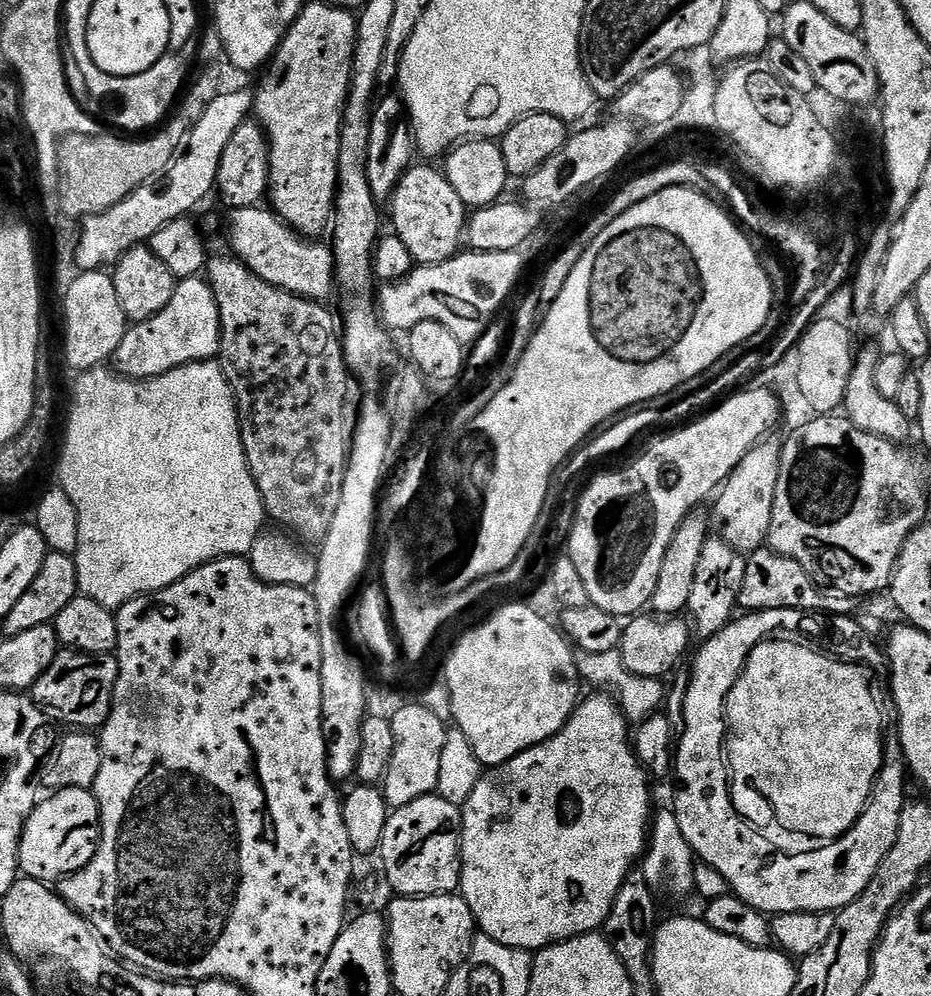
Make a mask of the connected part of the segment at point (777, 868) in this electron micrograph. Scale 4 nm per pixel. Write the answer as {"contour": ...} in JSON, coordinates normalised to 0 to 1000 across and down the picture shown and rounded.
{"contour":[[[836,612],[795,616],[779,631],[771,633],[771,637],[767,637],[751,648],[752,656],[743,667],[737,693],[735,729],[724,751],[724,783],[730,786],[730,792],[726,795],[724,814],[733,837],[747,858],[755,866],[767,869],[767,873],[771,873],[771,878],[780,882],[783,893],[797,906],[822,918],[899,917],[913,906],[917,906],[917,902],[922,902],[926,894],[930,894],[930,890],[934,890],[934,882],[939,882],[943,869],[947,869],[952,857],[956,857],[956,853],[962,847],[967,823],[956,823],[959,800],[952,795],[941,795],[932,810],[922,821],[922,825],[908,839],[900,839],[897,843],[881,849],[885,851],[876,851],[873,855],[866,855],[866,845],[880,844],[879,835],[846,831],[842,824],[834,819],[834,815],[829,815],[829,819],[825,819],[821,827],[808,823],[805,819],[798,821],[793,817],[786,804],[784,772],[780,762],[782,698],[784,693],[788,693],[788,685],[793,685],[803,664],[803,658],[821,643],[830,642],[837,636],[834,634],[841,629],[842,621],[843,619]]]}

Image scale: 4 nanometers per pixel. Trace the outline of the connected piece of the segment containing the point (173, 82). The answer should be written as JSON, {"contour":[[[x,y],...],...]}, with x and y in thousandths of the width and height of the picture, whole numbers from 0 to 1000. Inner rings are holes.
{"contour":[[[199,50],[177,54],[169,64],[161,66],[161,70],[147,76],[119,76],[107,68],[105,74],[112,73],[114,86],[112,88],[92,86],[92,89],[96,90],[98,103],[103,104],[104,114],[114,123],[121,124],[125,128],[121,130],[132,131],[137,135],[150,135],[146,133],[153,132],[154,129],[164,128],[163,130],[166,130],[186,111],[187,105],[199,87],[198,79],[202,76],[202,67],[206,62],[208,63],[207,53]],[[193,87],[195,87],[194,92]],[[129,129],[134,129],[134,131]]]}

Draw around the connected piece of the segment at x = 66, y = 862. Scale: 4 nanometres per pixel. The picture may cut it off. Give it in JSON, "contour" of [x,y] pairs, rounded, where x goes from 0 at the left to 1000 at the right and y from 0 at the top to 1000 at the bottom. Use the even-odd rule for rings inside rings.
{"contour":[[[84,789],[61,792],[49,803],[44,802],[29,822],[20,845],[21,876],[33,884],[50,888],[59,887],[70,880],[85,876],[98,865],[107,847],[107,810],[98,794]]]}

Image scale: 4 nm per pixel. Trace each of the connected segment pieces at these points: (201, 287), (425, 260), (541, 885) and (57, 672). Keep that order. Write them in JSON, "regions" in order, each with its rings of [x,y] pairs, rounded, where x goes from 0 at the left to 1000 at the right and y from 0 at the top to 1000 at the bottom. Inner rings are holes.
{"regions":[[[[206,277],[203,281],[194,281],[187,291],[187,299],[183,299],[183,307],[165,319],[157,323],[148,323],[139,328],[137,333],[131,339],[131,347],[127,347],[122,358],[124,372],[139,382],[163,382],[168,378],[178,376],[188,369],[194,369],[201,365],[217,365],[228,363],[236,356],[236,316],[234,315],[234,303],[230,303],[230,295],[226,291],[222,280],[215,277]]],[[[444,167],[427,183],[419,202],[423,236],[436,243],[448,266],[469,265],[488,259],[501,241],[505,210],[492,199],[492,191],[483,187],[481,178],[472,168]]],[[[636,697],[633,701],[624,702],[620,707],[618,715],[604,729],[604,733],[597,739],[591,740],[586,745],[576,747],[573,751],[566,751],[561,757],[556,757],[552,761],[548,761],[541,767],[534,767],[525,770],[523,774],[516,780],[515,785],[509,789],[508,796],[498,808],[496,808],[496,830],[494,832],[494,891],[492,893],[493,899],[497,900],[498,905],[505,910],[507,920],[510,922],[515,935],[519,939],[531,942],[539,950],[548,950],[549,952],[561,952],[568,958],[575,958],[582,952],[590,952],[593,948],[603,948],[612,942],[621,942],[628,940],[635,936],[644,936],[648,933],[649,927],[653,924],[655,914],[660,910],[660,906],[664,902],[664,894],[670,888],[670,883],[684,870],[685,864],[693,858],[694,852],[697,849],[698,842],[698,828],[701,826],[702,810],[700,811],[700,791],[698,780],[692,771],[685,765],[681,754],[680,744],[677,742],[677,727],[670,722],[670,715],[666,712],[666,708],[657,702],[653,697]]],[[[66,653],[61,655],[58,665],[54,665],[45,681],[37,685],[32,698],[41,710],[61,724],[64,722],[69,727],[77,727],[73,729],[82,733],[106,733],[120,715],[122,689],[126,685],[127,665],[124,658],[93,659],[91,655]]]]}

